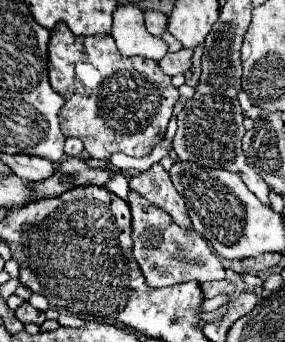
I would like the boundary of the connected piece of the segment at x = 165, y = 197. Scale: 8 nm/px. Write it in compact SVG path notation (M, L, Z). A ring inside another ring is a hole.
M154 164L138 176L132 176L130 188L142 194L146 200L154 202L156 206L162 206L176 222L180 222L180 226L192 228L190 218L186 218L186 206L182 202L182 196L174 190L168 172L160 164Z

